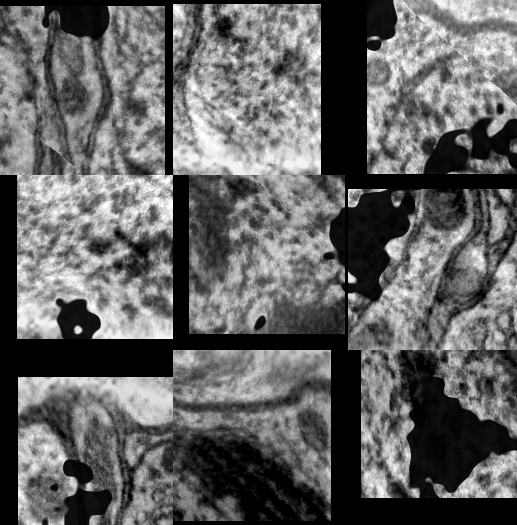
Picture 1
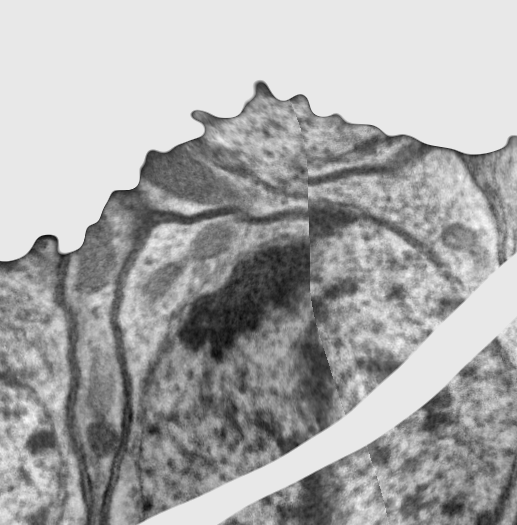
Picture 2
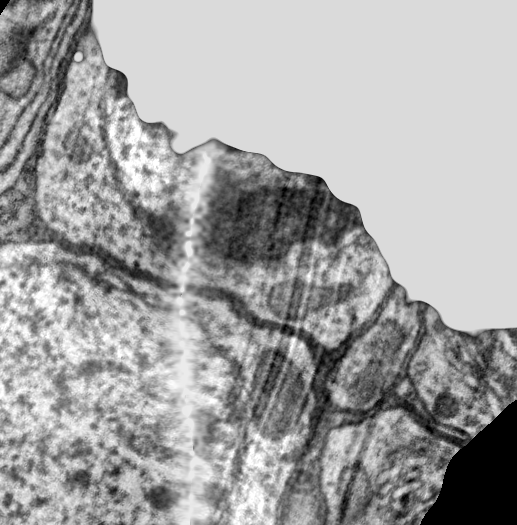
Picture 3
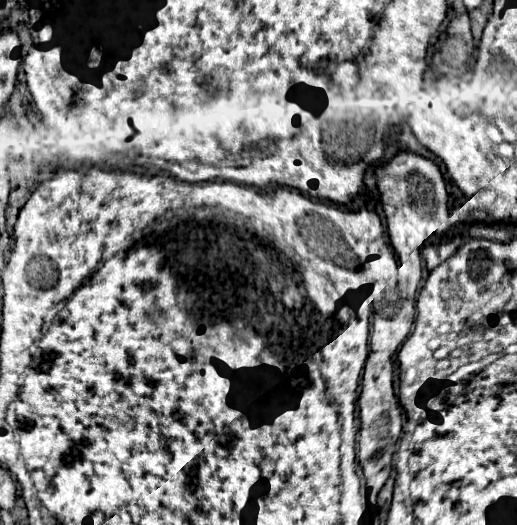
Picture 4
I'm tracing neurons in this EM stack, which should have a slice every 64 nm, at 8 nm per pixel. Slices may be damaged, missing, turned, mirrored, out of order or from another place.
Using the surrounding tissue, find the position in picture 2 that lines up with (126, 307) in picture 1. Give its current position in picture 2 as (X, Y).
(248, 132)

